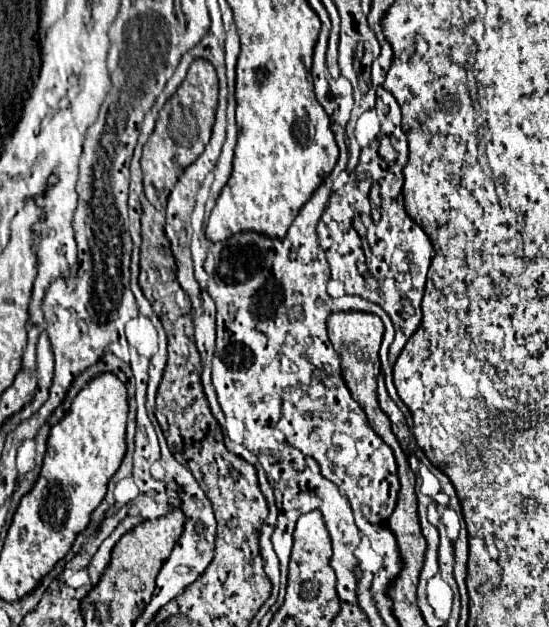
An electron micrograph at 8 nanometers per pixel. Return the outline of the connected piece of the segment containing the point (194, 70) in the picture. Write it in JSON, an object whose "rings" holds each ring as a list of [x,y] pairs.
{"rings":[[[195,60],[187,72],[187,78],[179,86],[173,98],[167,100],[165,108],[159,112],[159,120],[155,132],[151,134],[149,142],[143,148],[141,168],[143,168],[143,182],[145,182],[145,196],[149,198],[151,206],[157,212],[165,212],[167,198],[179,180],[179,174],[187,166],[199,158],[205,148],[205,136],[209,140],[211,128],[215,122],[215,108],[217,108],[217,74],[215,68],[207,60]]]}

